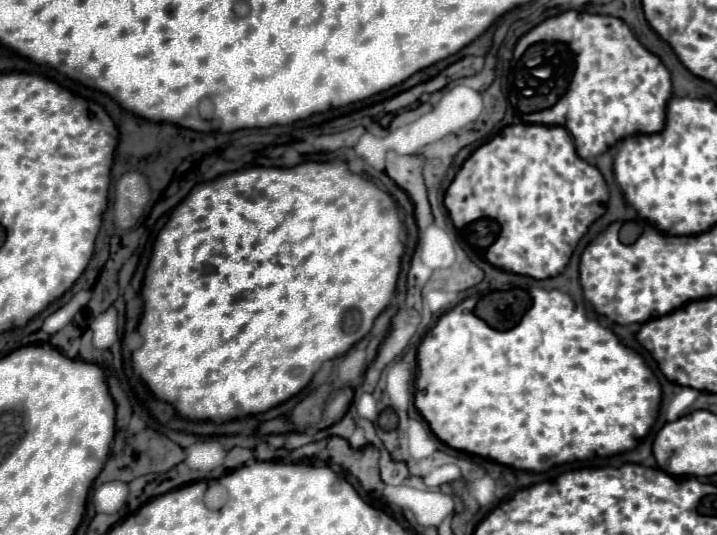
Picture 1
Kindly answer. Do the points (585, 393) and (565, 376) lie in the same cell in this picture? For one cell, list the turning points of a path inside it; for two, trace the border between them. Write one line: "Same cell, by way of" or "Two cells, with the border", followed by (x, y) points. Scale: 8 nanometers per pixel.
Same cell, by way of (586, 392), (580, 376)

